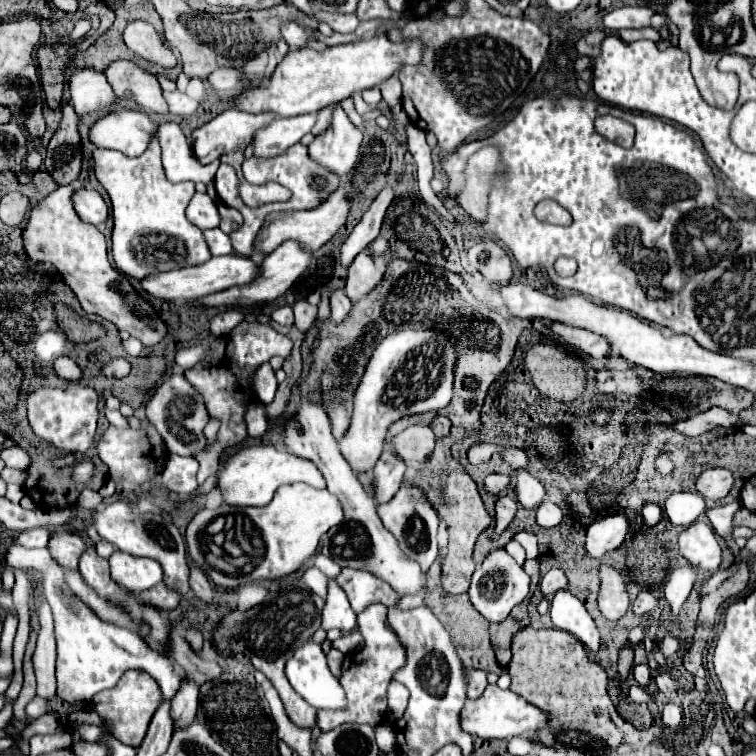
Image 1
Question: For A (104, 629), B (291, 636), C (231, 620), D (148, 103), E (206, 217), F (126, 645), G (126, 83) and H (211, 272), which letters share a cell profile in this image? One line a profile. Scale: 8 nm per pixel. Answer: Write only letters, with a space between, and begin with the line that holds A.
A F
B C
D G
E
H

